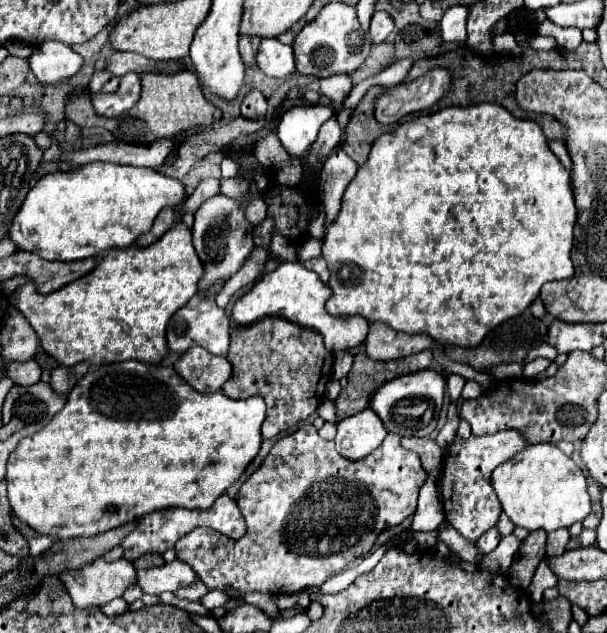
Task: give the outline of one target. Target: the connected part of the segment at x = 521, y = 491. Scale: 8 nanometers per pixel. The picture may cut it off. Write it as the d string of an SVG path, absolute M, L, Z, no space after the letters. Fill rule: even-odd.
M550 442L532 444L508 462L500 464L492 472L492 486L510 520L530 532L538 528L544 528L546 532L562 526L568 528L590 514L590 496L584 472L570 456Z

